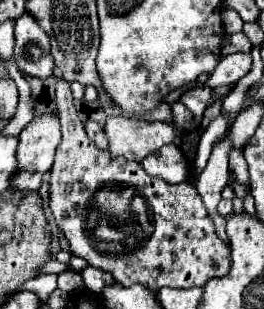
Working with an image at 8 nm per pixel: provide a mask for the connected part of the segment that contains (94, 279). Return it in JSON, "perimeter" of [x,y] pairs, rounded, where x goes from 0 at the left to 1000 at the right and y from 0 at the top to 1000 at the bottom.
{"perimeter":[[[341,858],[318,864],[318,871],[303,877],[303,890],[311,890],[311,903],[318,903],[326,935],[341,935],[348,948],[379,948],[402,922],[439,916],[417,883],[402,883],[402,877],[386,877],[386,871],[364,871],[364,864],[341,864]]]}

